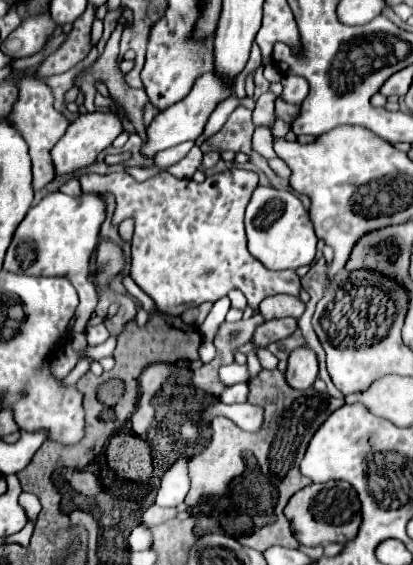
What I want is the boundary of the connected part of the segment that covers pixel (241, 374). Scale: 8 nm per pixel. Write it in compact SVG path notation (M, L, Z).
M230 364L230 366L222 366L220 368L220 380L230 386L236 382L246 382L248 378L248 366L240 366L240 364Z

